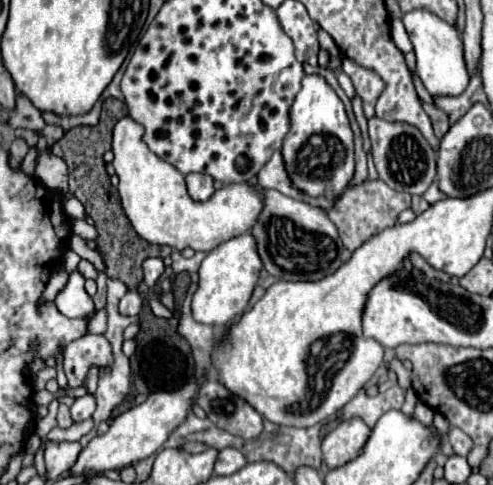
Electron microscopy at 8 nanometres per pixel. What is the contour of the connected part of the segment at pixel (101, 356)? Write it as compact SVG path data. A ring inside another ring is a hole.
M85 335L69 343L63 353L63 369L69 379L69 387L85 385L91 367L105 369L111 363L113 363L111 343L103 335Z

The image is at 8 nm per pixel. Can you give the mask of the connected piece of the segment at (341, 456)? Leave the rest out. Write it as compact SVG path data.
M359 417L345 419L335 429L331 429L321 443L323 461L327 467L335 469L357 457L369 439L369 433L371 429Z

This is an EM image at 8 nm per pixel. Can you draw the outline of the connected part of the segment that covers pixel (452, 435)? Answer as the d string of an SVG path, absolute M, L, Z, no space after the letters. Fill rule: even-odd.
M457 427L449 429L449 443L453 445L453 451L455 451L457 455L461 455L461 457L467 457L467 453L469 453L471 447L473 447L471 437L465 435L465 433L463 433L461 429L457 429Z

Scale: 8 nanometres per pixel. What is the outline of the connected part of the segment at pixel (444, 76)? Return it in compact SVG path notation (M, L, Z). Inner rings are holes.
M423 9L405 13L403 25L407 29L407 35L417 57L417 73L427 91L431 95L461 95L467 89L471 75L463 59L463 43L457 29Z

